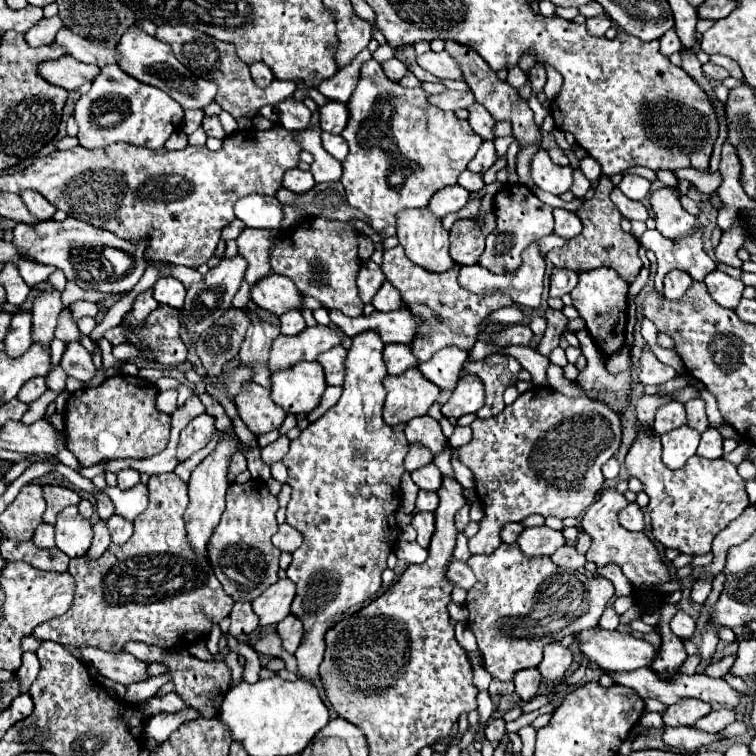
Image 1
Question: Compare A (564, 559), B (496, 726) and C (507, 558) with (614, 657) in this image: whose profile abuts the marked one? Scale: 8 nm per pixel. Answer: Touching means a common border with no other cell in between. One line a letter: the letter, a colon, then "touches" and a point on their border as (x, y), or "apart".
A: apart
B: apart
C: touches (585, 629)

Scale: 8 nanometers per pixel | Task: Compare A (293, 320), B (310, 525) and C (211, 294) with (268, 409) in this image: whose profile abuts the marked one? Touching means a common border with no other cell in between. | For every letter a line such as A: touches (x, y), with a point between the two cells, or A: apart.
A: apart
B: apart
C: apart

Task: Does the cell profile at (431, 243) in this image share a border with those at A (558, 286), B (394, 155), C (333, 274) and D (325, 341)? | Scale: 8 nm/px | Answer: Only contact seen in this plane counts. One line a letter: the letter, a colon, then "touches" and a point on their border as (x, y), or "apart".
A: apart
B: touches (404, 210)
C: apart
D: apart

